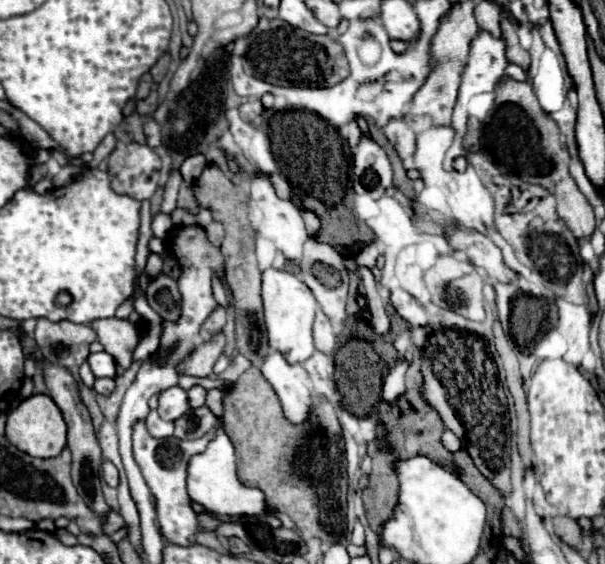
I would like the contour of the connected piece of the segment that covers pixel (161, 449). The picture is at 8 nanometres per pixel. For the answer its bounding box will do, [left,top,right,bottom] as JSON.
[133,418,223,546]

